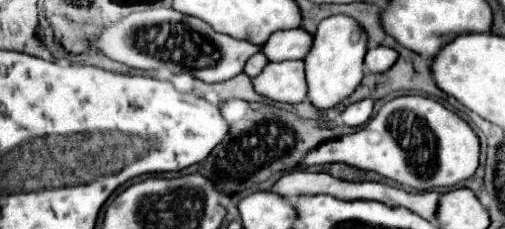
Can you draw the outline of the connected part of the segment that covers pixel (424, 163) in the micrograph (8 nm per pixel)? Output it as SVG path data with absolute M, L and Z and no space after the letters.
M402 95L382 105L364 129L310 151L302 165L346 163L356 169L376 171L400 185L428 191L434 187L452 187L472 177L478 169L478 155L478 137L464 119L428 97Z

